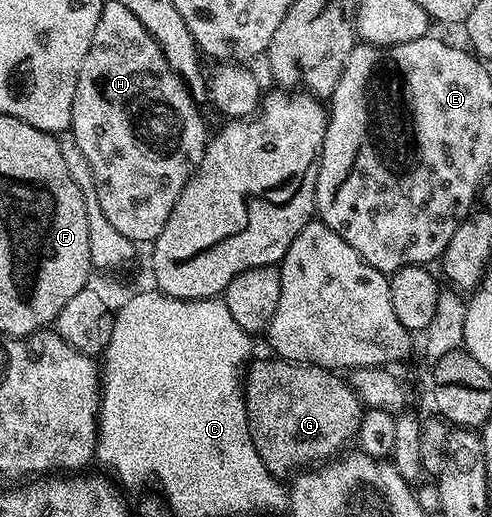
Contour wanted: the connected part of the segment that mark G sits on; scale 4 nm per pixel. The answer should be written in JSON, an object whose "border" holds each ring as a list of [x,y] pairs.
{"border":[[[278,357],[270,358],[256,358],[246,368],[243,400],[247,402],[247,421],[251,425],[253,445],[259,450],[265,469],[269,469],[269,473],[276,479],[283,481],[286,480],[286,475],[294,476],[304,469],[322,465],[338,456],[348,446],[346,443],[358,436],[365,405],[351,388],[350,382],[328,367],[318,367],[312,363],[289,363]]]}

